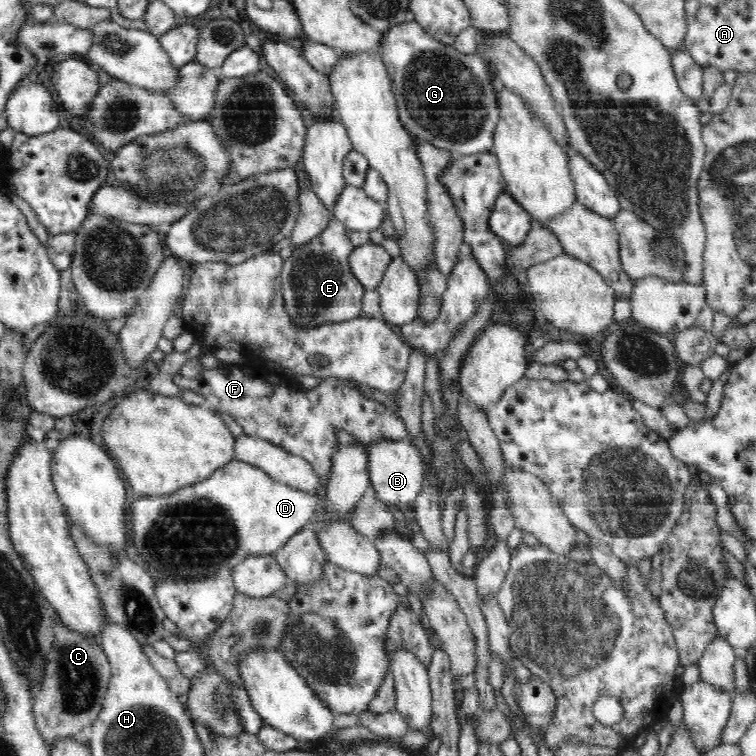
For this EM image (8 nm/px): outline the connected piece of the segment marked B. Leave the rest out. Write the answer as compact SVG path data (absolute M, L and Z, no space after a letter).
M376 438L369 444L367 469L370 482L370 494L376 496L386 506L396 505L402 509L411 507L420 496L424 484L424 457L422 452L408 439Z

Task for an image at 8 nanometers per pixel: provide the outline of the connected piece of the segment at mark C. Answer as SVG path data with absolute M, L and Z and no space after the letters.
M62 619L54 624L53 633L54 644L46 656L44 678L33 702L37 729L49 748L60 739L78 737L84 729L95 724L103 710L112 676L110 661L103 652L99 638L68 629Z

